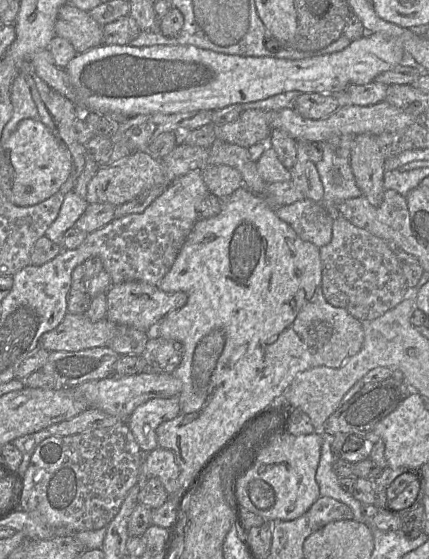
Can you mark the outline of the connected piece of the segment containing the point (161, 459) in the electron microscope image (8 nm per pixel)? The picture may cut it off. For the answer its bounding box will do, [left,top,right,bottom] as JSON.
[141,446,180,497]

